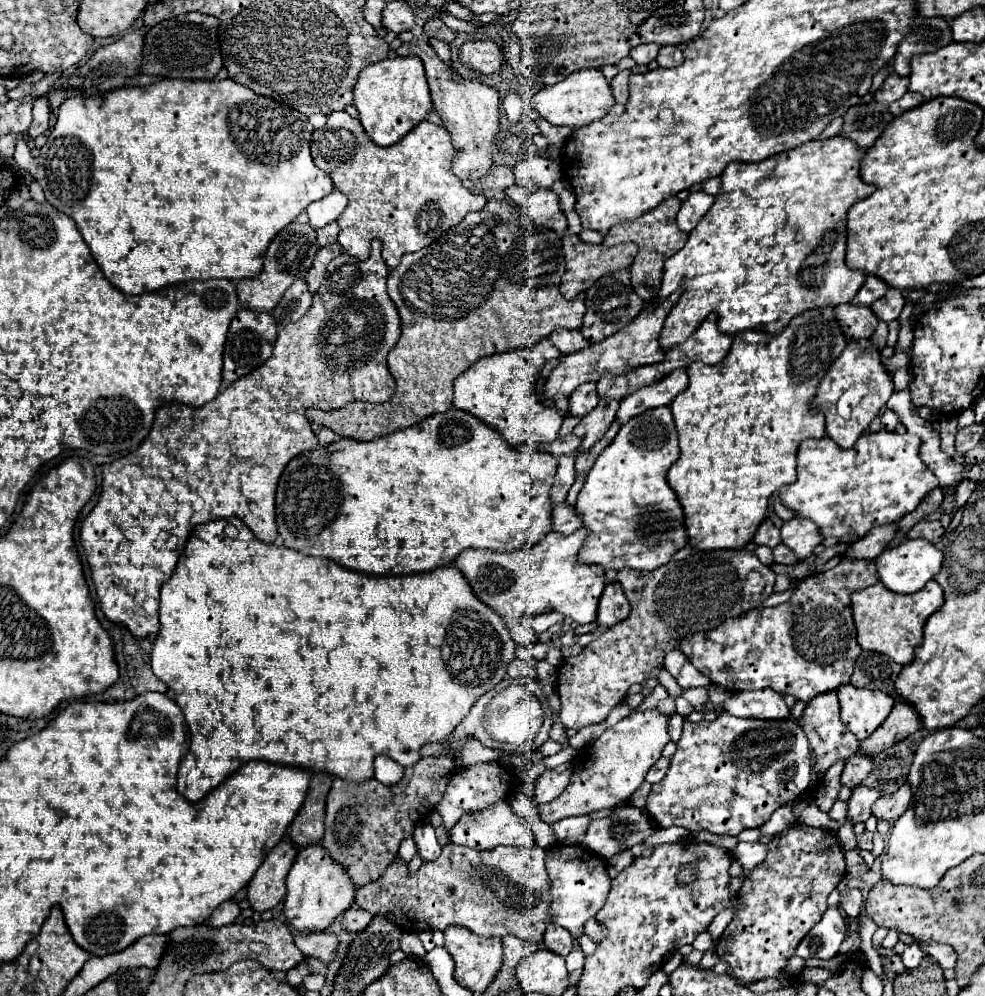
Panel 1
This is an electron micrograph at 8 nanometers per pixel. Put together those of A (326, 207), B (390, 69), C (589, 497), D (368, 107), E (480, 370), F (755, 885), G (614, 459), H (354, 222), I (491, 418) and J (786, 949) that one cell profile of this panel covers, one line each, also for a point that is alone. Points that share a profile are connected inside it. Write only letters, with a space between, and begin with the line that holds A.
A
B D
C G
E I
F J
H

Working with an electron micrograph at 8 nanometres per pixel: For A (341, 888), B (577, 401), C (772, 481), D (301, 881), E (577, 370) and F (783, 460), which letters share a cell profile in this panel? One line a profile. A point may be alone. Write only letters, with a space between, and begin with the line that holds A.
A D
B
C F
E

